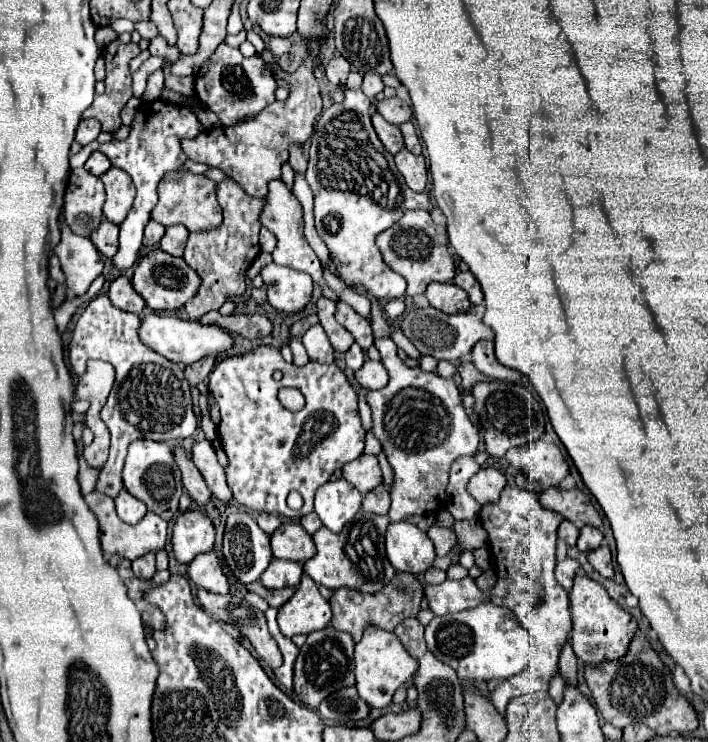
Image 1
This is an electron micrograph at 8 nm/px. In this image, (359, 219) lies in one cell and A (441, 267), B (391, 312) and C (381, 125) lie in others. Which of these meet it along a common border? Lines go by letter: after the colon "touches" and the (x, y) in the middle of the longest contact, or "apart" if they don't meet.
A: touches (381, 253)
B: touches (393, 298)
C: touches (379, 137)

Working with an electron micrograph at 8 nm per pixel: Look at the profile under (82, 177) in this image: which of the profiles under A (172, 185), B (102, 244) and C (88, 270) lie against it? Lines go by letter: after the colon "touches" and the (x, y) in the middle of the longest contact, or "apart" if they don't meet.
A: apart
B: touches (97, 227)
C: touches (71, 229)

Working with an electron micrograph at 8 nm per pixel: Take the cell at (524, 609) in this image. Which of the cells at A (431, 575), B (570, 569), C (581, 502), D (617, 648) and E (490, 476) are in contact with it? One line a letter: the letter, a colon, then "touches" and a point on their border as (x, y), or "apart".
A: touches (435, 583)
B: touches (557, 580)
C: touches (548, 508)
D: touches (570, 615)
E: touches (498, 500)

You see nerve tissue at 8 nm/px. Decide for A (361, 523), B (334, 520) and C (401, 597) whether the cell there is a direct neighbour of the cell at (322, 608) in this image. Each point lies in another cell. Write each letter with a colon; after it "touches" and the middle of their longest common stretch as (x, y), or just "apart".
A: touches (311, 578)
B: apart
C: touches (331, 610)

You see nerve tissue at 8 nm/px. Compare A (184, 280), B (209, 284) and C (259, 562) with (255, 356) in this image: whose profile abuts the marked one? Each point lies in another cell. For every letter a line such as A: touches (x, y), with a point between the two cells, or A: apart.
A: apart
B: apart
C: touches (246, 510)

